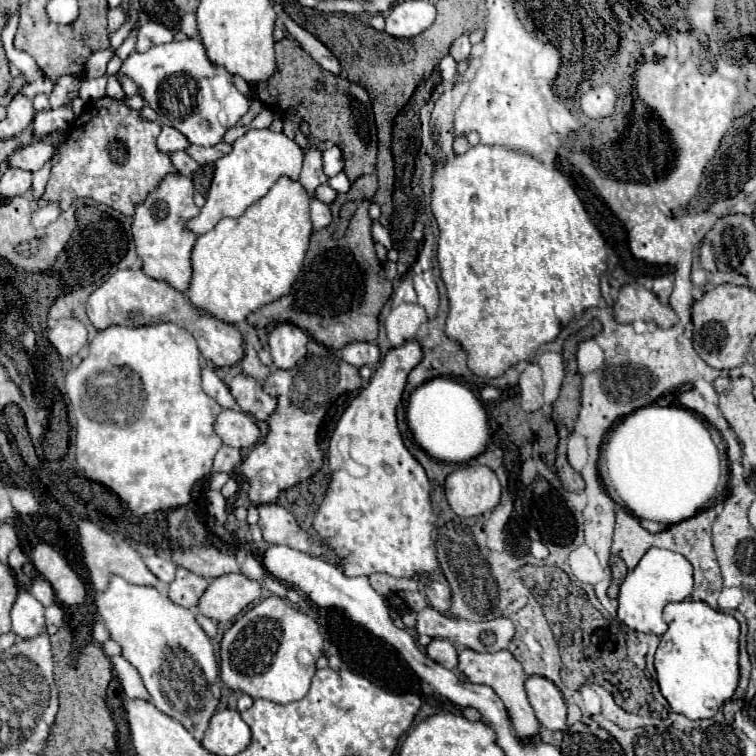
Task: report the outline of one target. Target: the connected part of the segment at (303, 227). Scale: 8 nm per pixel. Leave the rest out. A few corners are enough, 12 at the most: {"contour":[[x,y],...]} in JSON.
{"contour":[[281,176],[199,236],[191,304],[237,326],[285,296],[313,230]]}

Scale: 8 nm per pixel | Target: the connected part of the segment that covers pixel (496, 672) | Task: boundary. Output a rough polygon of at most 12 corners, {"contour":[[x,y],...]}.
{"contour":[[509,650],[459,652],[459,670],[503,700],[513,734],[539,738],[523,668]]}

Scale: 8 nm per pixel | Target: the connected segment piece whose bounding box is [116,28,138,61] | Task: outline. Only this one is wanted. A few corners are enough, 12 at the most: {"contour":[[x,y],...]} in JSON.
{"contour":[[134,28],[116,54],[123,61],[135,52],[138,29]]}

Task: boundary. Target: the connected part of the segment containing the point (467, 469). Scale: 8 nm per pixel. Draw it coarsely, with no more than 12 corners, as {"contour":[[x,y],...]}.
{"contour":[[471,464],[447,476],[445,498],[457,516],[497,506],[491,468]]}

